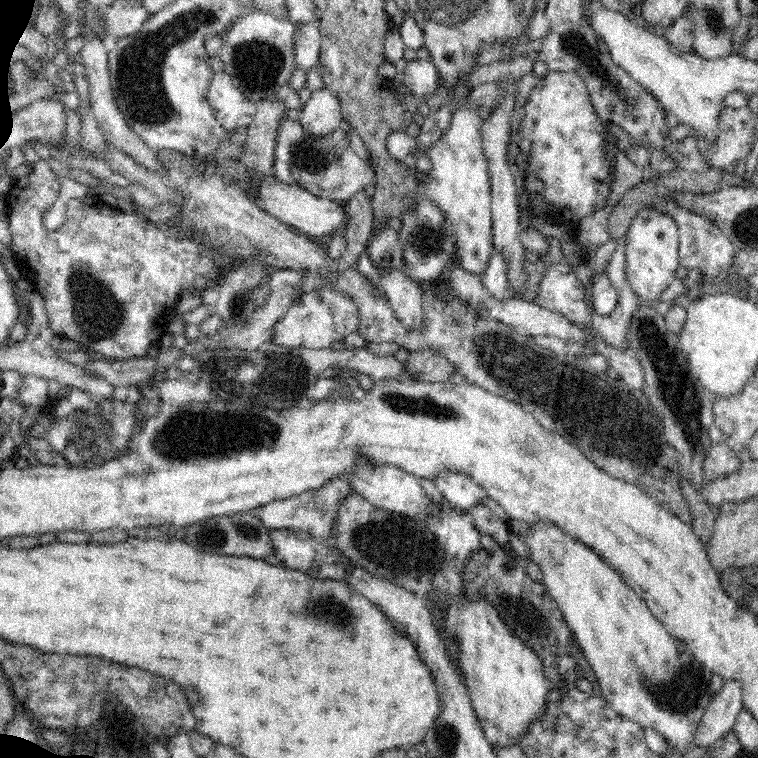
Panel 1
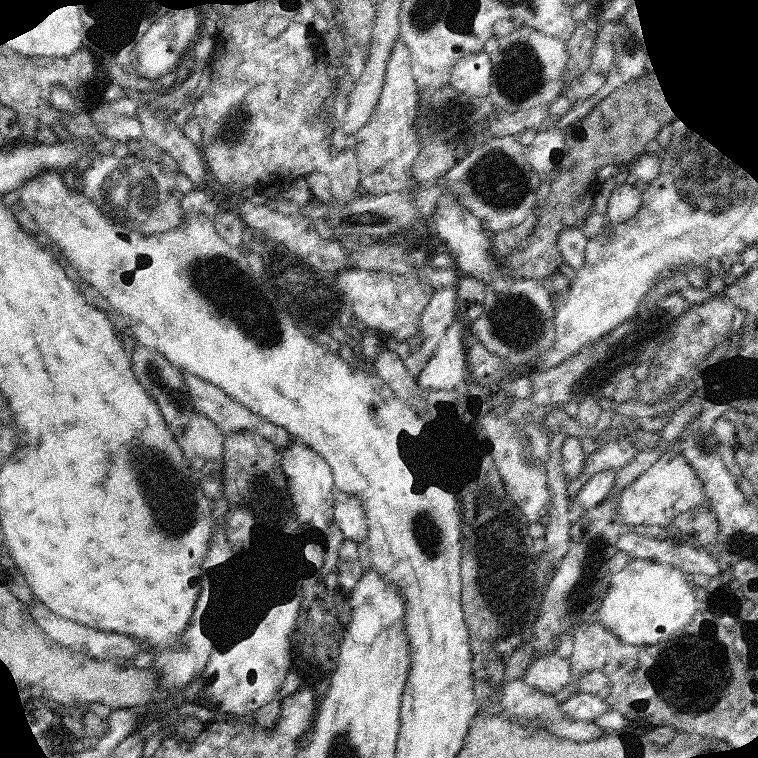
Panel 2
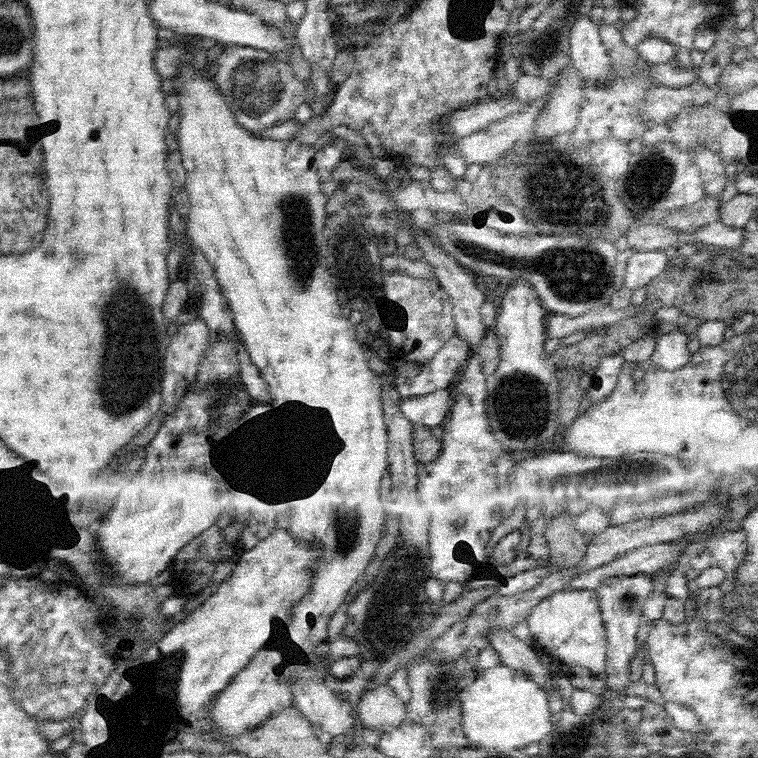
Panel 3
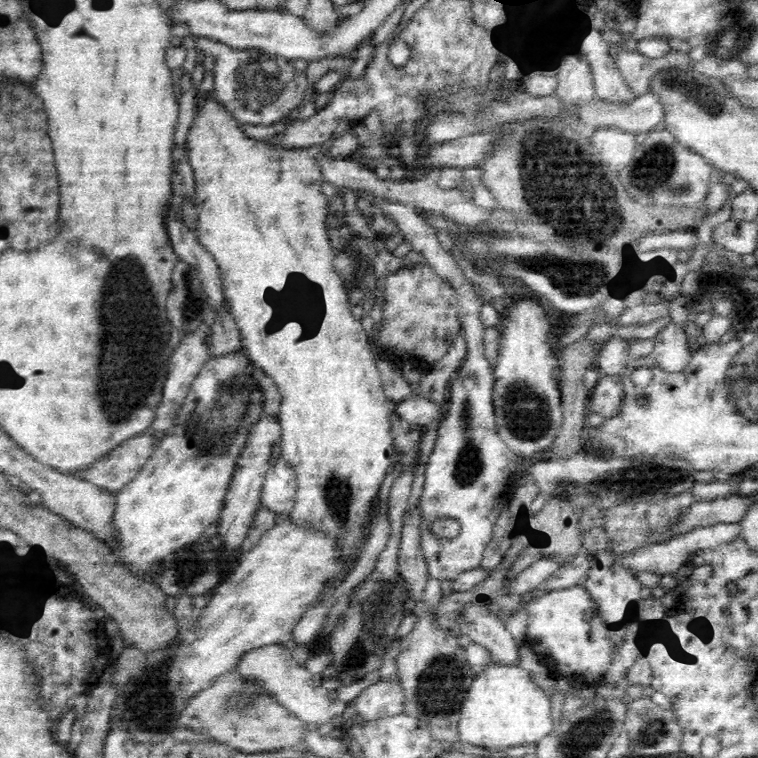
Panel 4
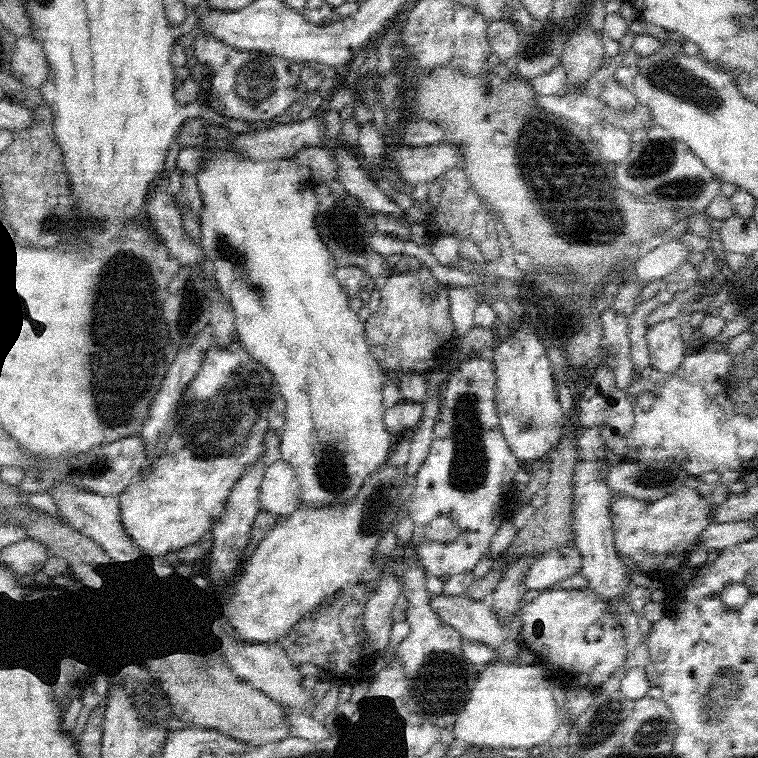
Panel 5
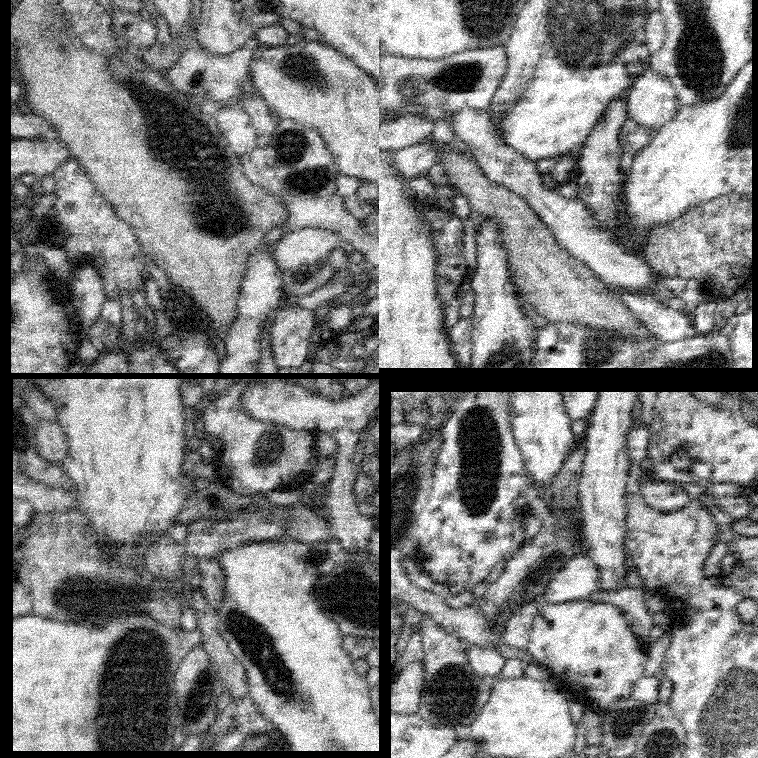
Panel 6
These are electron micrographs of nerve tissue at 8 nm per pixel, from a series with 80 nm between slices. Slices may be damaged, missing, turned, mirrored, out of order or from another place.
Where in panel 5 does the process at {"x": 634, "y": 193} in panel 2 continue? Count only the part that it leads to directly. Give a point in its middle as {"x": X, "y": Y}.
{"x": 664, "y": 339}

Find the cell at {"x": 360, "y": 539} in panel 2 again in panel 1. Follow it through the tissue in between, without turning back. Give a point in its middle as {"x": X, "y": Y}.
{"x": 463, "y": 493}

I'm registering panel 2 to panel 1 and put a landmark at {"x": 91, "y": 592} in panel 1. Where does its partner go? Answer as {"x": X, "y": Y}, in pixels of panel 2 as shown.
{"x": 27, "y": 312}

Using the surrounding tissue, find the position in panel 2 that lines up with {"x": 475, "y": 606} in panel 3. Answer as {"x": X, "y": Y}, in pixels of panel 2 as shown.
{"x": 574, "y": 526}

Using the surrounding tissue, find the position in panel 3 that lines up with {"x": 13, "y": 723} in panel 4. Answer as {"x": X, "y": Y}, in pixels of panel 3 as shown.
{"x": 18, "y": 723}

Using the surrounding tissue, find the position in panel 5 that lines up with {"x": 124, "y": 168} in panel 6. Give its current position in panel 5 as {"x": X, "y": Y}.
{"x": 493, "y": 175}

